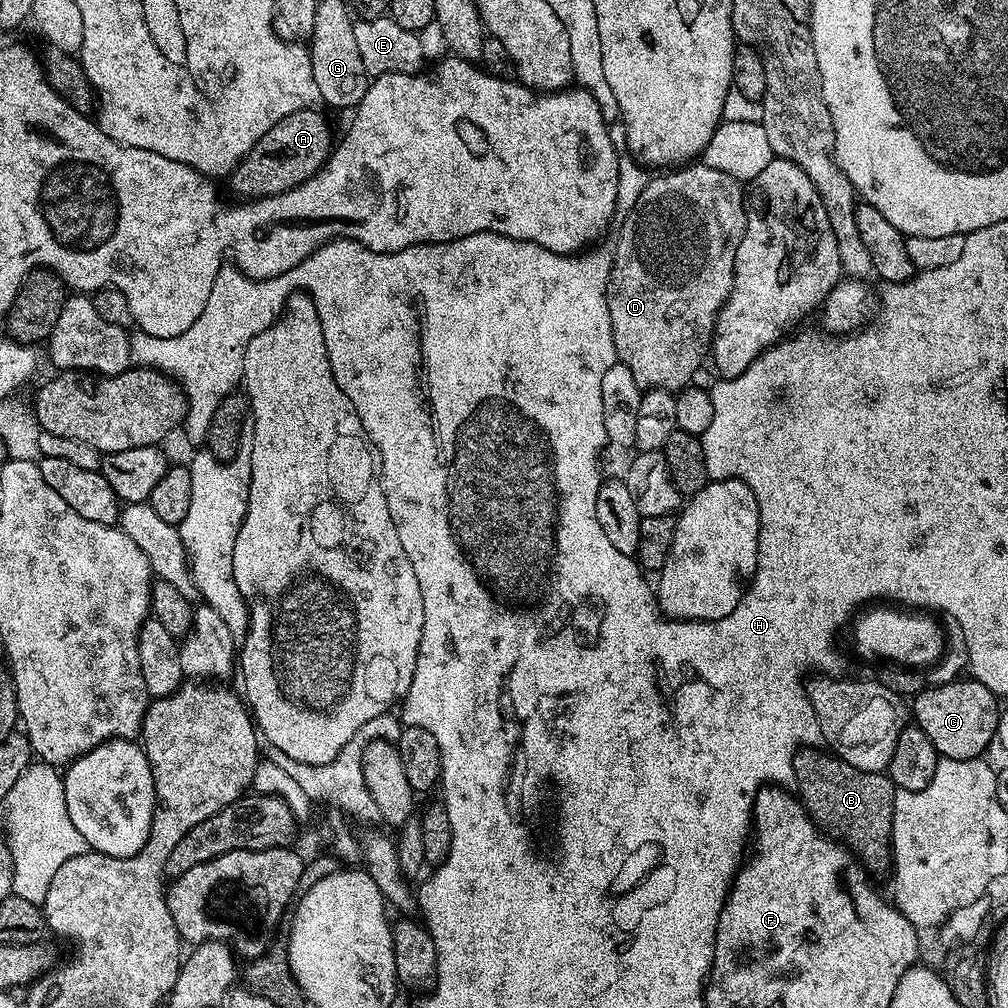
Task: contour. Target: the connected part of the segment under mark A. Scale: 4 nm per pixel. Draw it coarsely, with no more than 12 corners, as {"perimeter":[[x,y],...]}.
{"perimeter":[[315,107],[282,118],[232,172],[237,197],[277,196],[334,147]]}

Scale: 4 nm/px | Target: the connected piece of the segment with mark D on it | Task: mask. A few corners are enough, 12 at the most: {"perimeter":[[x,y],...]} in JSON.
{"perimeter":[[703,162],[653,175],[606,281],[615,359],[677,393],[747,217]]}

